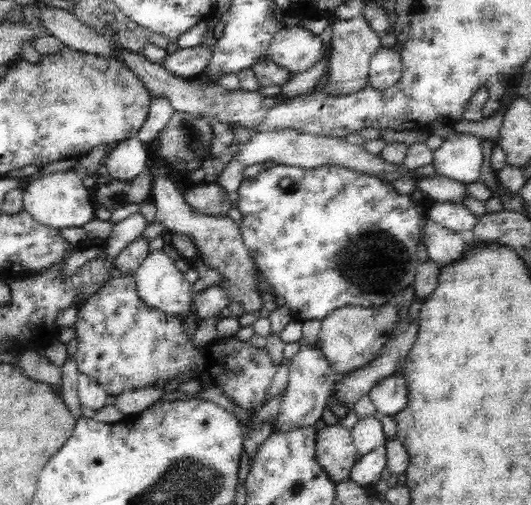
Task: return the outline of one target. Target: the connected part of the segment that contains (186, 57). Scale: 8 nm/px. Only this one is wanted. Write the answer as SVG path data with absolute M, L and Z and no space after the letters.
M205 44L179 48L175 52L165 55L161 65L177 77L194 79L211 61L211 49L213 46Z

